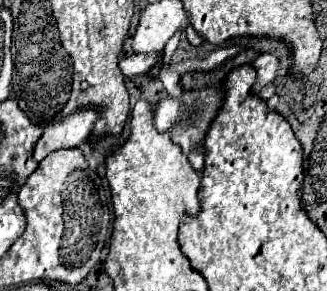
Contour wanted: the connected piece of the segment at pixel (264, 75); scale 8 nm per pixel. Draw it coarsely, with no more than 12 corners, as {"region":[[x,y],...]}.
{"region":[[261,54],[251,66],[257,80],[251,94],[259,94],[277,76],[279,60]]}

